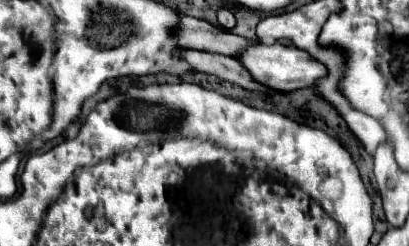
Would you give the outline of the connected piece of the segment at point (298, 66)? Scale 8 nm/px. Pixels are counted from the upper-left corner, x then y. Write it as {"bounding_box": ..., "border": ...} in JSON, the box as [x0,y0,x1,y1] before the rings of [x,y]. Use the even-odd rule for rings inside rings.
{"bounding_box":[241,43,327,93],"border":[[[257,43],[257,47],[249,47],[249,51],[245,51],[245,55],[241,55],[241,63],[245,63],[247,71],[259,83],[265,83],[271,89],[285,91],[285,93],[305,89],[305,87],[315,87],[315,83],[327,75],[327,67],[323,63],[319,63],[317,59],[313,59],[307,51],[289,49],[281,43],[273,43],[273,45]]]}

